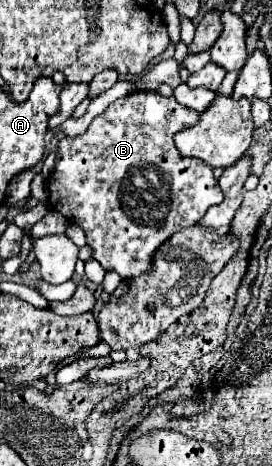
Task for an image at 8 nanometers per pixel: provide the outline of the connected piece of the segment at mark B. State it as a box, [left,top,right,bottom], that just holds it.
[49,91,223,279]

